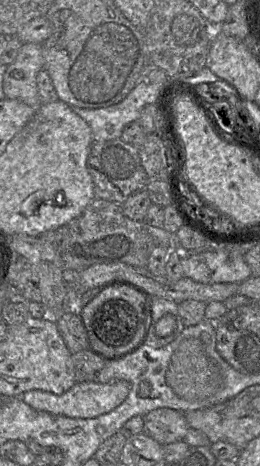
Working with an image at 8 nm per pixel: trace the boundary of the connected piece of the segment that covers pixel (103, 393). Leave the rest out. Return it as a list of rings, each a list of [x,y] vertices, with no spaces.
[[[98,381],[76,382],[68,391],[61,395],[41,390],[31,390],[22,395],[22,400],[37,411],[47,412],[53,416],[68,418],[91,419],[111,412],[120,406],[128,396],[130,384],[126,381],[100,383]]]

